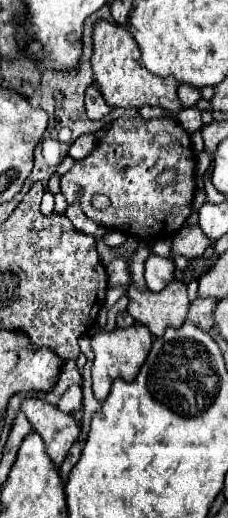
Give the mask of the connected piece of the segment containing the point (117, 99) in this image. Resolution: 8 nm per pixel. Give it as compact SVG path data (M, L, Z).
M98 20L94 24L94 32L92 32L92 40L94 40L94 50L92 50L92 74L94 74L94 82L98 84L98 90L102 92L104 100L108 106L120 106L120 108L140 108L140 106L158 106L166 112L166 116L170 118L178 118L178 112L182 110L182 104L176 96L176 88L178 82L174 82L174 78L158 78L154 74L150 74L146 70L146 66L142 66L140 60L140 48L134 40L134 36L118 26L118 24L110 24L106 20Z

